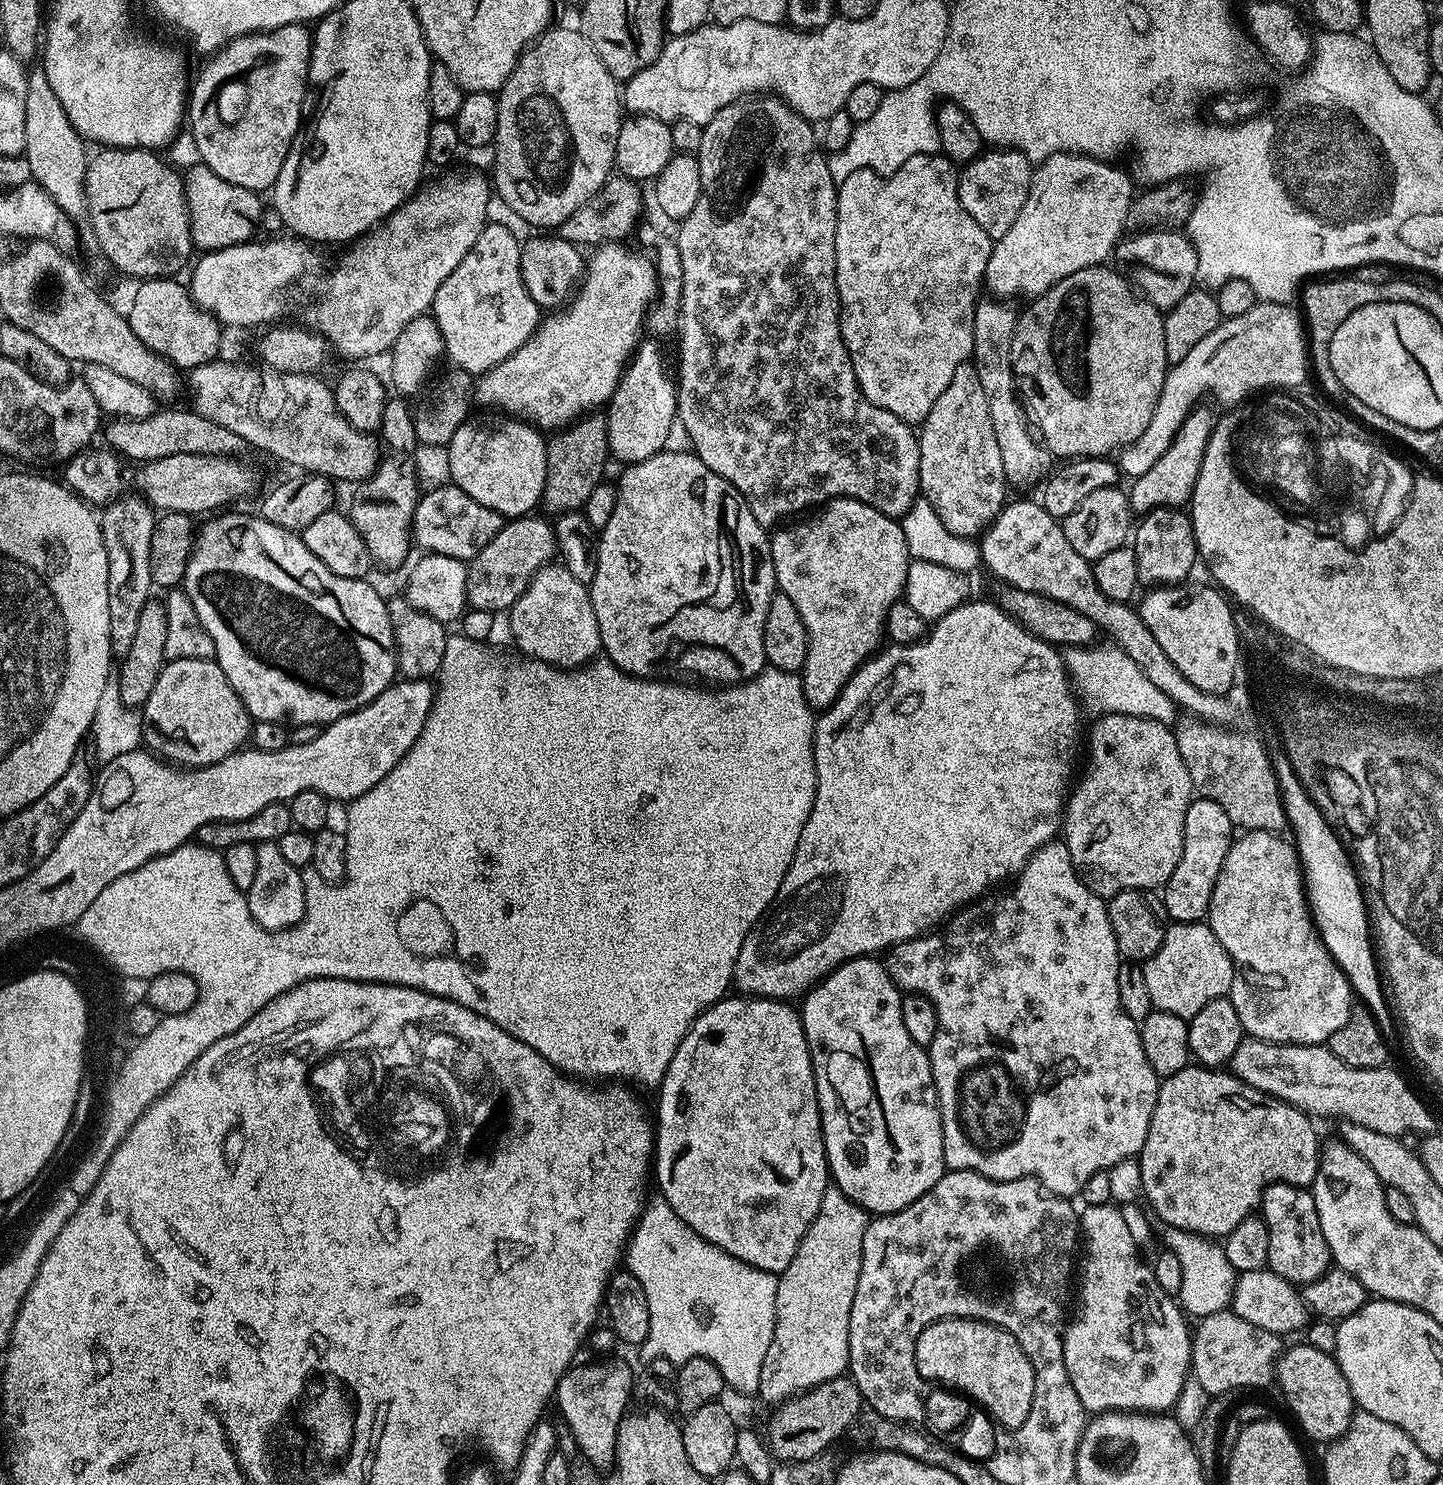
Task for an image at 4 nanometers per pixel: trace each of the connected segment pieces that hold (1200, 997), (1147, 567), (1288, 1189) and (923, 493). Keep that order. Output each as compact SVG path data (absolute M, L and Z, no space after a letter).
M1204 922L1169 923L1168 927L1164 929L1162 946L1158 946L1158 950L1149 960L1143 961L1142 967L1153 1009L1166 1014L1178 1014L1178 1018L1187 1021L1192 1020L1194 1014L1198 1014L1198 1010L1202 1010L1202 1006L1206 1006L1206 1002L1228 996L1233 991L1233 989L1231 990L1232 983L1238 980L1238 969L1232 962L1232 956L1224 949L1222 942L1218 942L1214 930Z
M1156 508L1153 512L1143 513L1141 520L1144 521L1141 524L1139 521L1134 528L1134 547L1141 585L1163 586L1187 581L1191 577L1188 575L1192 567L1198 564L1191 515L1180 508Z
M1271 1184L1260 1195L1259 1215L1264 1217L1266 1230L1270 1234L1270 1254L1267 1267L1274 1274L1286 1278L1290 1283L1303 1286L1322 1278L1334 1261L1330 1254L1330 1246L1326 1246L1326 1234L1322 1234L1322 1222L1318 1222L1318 1206L1314 1206L1314 1198L1308 1188L1299 1188L1293 1184Z
M969 362L954 370L950 386L942 390L938 402L934 402L930 414L919 425L918 439L920 496L934 506L948 530L959 536L979 537L1004 508L1010 483L1002 466L998 438L990 423L990 406L975 363Z

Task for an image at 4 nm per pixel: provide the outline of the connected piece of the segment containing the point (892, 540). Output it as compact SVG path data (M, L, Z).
M848 496L830 500L819 510L792 523L777 527L770 536L776 587L794 602L794 606L798 606L798 614L802 614L802 622L806 622L808 654L802 669L804 696L814 710L823 710L836 701L846 682L850 682L850 678L881 647L886 636L884 619L890 606L904 595L910 563L908 543L899 519Z

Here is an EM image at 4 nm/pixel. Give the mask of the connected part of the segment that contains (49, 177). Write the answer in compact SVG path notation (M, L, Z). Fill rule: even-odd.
M36 66L36 69L29 71L28 85L26 86L26 116L25 116L25 142L26 146L23 155L28 157L30 162L30 174L32 180L40 185L40 188L54 200L57 206L68 215L73 225L79 226L78 236L81 241L92 240L92 225L85 222L88 219L88 207L86 206L86 194L84 193L84 179L88 169L90 152L87 152L86 142L74 130L70 118L66 118L66 110L62 110L62 102L50 90L50 82L46 82L46 74L43 67Z

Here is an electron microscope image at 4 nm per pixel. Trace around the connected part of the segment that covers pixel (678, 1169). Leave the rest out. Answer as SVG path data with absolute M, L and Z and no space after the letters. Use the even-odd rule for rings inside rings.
M729 994L706 1008L690 1026L678 1050L674 1050L674 1058L670 1058L670 1066L658 1086L660 1101L656 1104L656 1116L654 1112L654 1180L656 1176L659 1195L664 1196L666 1202L670 1202L674 1214L678 1214L686 1226L702 1234L702 1238L758 1270L777 1274L784 1272L786 1266L790 1266L794 1254L798 1254L798 1246L806 1230L810 1230L810 1222L814 1222L822 1206L822 1198L830 1187L828 1155L824 1149L812 1055L806 1042L804 1023L800 1020L799 1011L795 1007L792 1009L792 1006L791 1003L765 996Z

